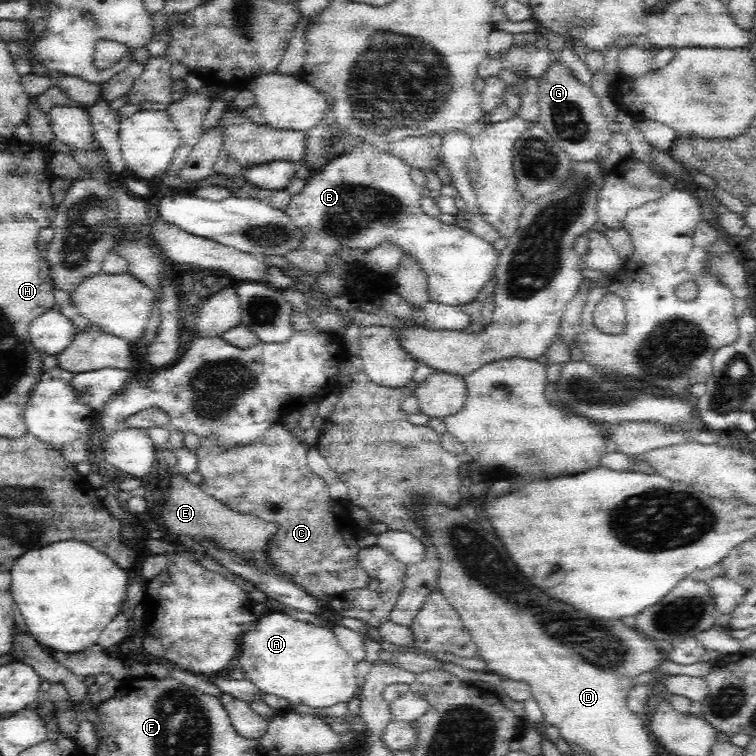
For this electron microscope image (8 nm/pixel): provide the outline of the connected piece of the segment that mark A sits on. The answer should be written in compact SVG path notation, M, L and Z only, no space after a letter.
M271 610L256 619L252 628L243 636L235 664L242 668L245 678L253 682L259 692L275 694L294 705L304 704L310 708L328 708L336 706L338 702L352 705L354 695L358 694L356 662L339 645L332 628L303 622L281 611Z

